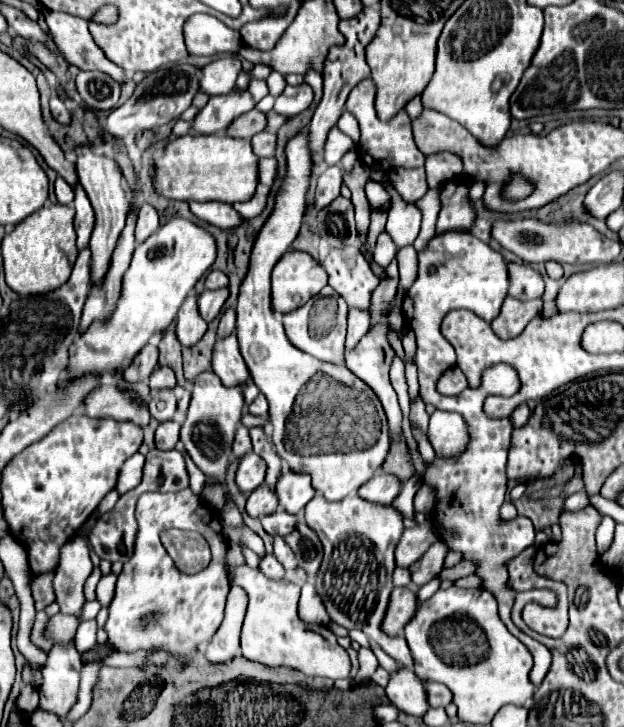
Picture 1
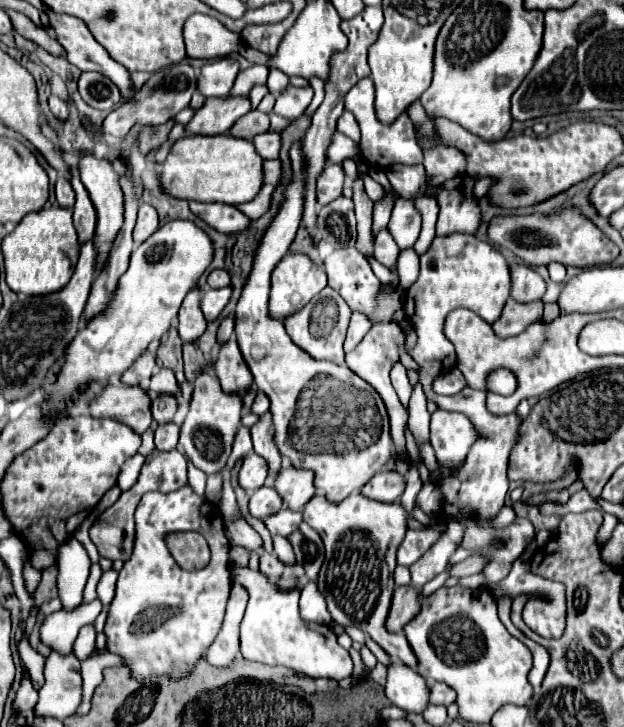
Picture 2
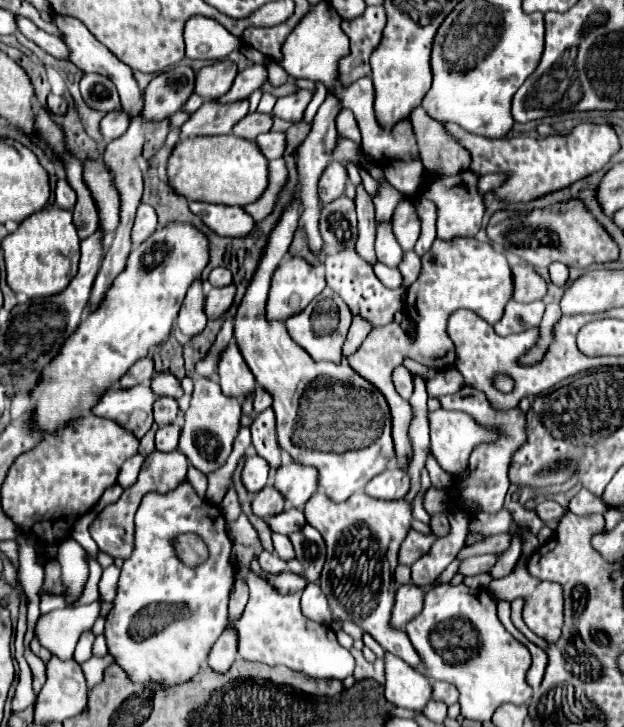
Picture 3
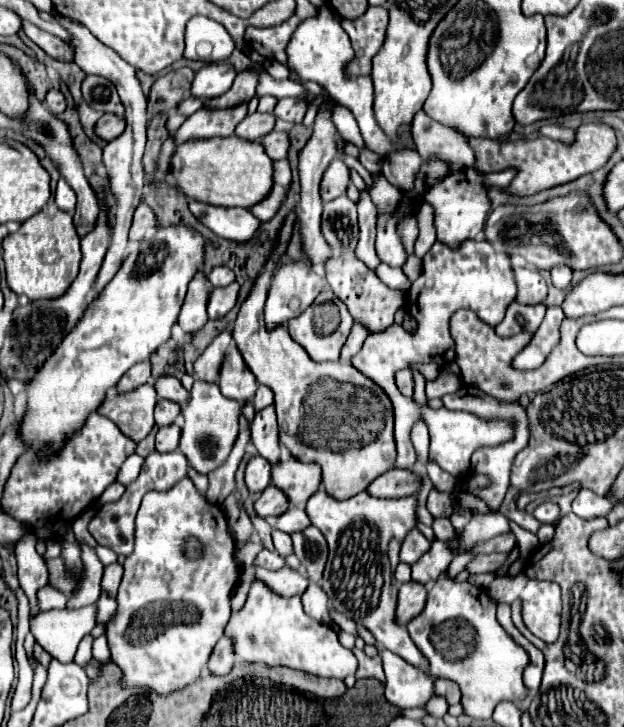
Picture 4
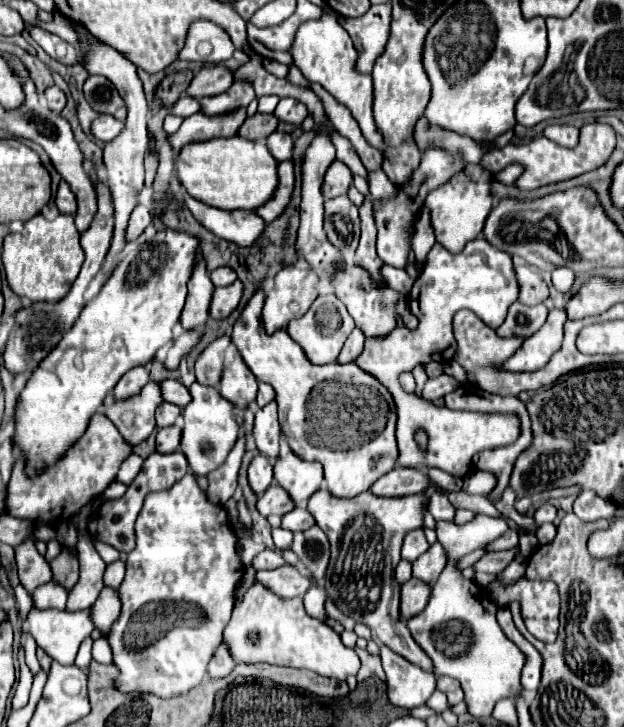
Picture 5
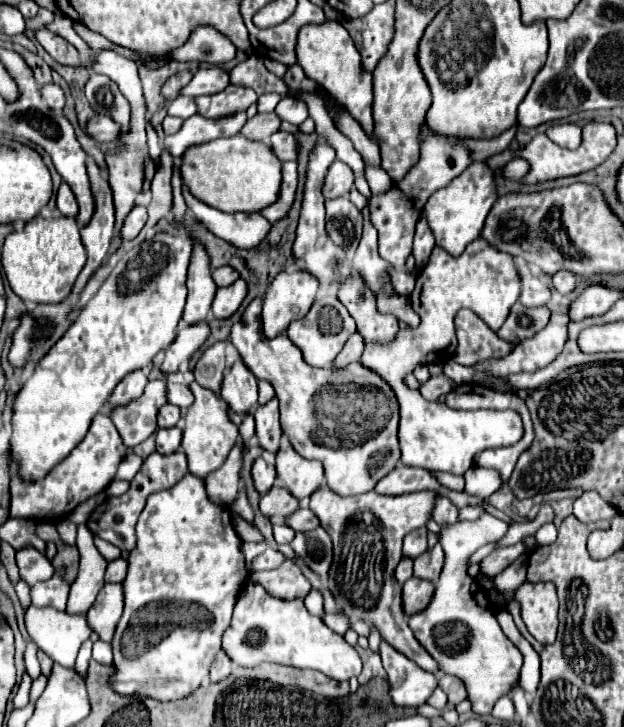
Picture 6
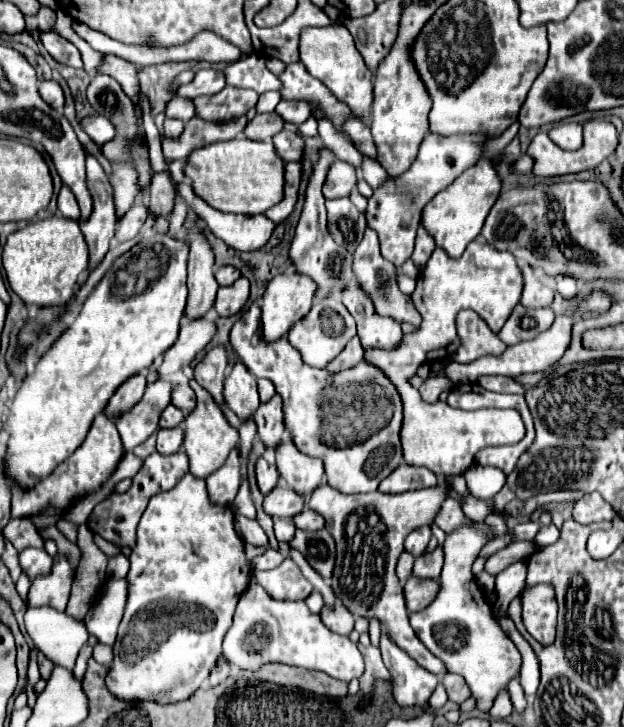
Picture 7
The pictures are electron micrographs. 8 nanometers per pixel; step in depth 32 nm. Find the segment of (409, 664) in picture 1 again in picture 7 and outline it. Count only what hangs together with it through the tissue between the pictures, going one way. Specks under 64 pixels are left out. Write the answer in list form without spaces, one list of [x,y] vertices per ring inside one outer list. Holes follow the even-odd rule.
[[[440,482],[434,488],[402,494],[384,494],[378,490],[368,494],[342,494],[336,488],[322,484],[312,492],[308,502],[312,510],[320,512],[326,518],[326,530],[332,532],[336,540],[336,568],[332,578],[336,598],[348,606],[356,618],[380,618],[382,628],[392,628],[396,644],[400,644],[420,666],[436,676],[448,674],[448,670],[440,658],[428,652],[408,622],[404,590],[396,576],[396,562],[404,550],[406,536],[412,530],[434,522],[450,490],[450,482]]]

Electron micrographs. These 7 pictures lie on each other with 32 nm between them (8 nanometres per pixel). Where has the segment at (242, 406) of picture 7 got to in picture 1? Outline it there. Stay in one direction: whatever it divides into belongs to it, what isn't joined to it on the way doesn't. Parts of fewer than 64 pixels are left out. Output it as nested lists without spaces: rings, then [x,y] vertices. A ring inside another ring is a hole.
[[[234,334],[228,338],[218,338],[212,356],[212,370],[214,374],[218,374],[226,388],[246,386],[246,382],[250,380],[250,372],[244,364],[244,358],[240,356],[238,340]]]

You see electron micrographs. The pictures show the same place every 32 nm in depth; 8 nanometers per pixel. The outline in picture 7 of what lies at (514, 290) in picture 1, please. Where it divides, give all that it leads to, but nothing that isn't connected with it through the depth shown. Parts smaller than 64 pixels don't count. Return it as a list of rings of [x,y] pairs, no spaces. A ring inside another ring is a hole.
[[[526,266],[522,272],[524,272],[524,292],[520,304],[526,308],[548,308],[554,300],[554,292],[548,286],[544,286],[538,280],[538,276],[534,276],[530,266]]]

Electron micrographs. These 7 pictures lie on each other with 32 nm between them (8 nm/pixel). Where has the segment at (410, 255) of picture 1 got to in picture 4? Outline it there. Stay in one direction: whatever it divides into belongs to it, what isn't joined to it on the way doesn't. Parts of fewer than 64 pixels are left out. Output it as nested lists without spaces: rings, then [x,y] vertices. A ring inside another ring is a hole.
[[[408,256],[402,270],[411,282],[415,281],[420,275],[420,260],[416,256]]]

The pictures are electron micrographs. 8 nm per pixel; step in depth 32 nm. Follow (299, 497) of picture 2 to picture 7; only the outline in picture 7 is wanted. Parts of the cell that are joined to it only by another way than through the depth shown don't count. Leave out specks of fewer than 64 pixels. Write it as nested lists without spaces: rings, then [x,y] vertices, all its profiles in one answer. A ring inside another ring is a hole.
[[[292,438],[276,446],[276,464],[280,468],[280,478],[296,492],[308,496],[324,482],[324,464],[320,458],[312,458],[300,452]]]

